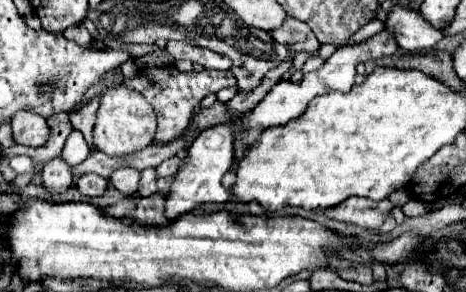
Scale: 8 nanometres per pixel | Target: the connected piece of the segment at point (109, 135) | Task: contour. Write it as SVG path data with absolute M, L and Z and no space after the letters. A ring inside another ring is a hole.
M119 85L107 89L105 95L101 97L101 105L97 109L97 123L93 127L93 145L95 149L103 151L109 157L133 155L153 143L155 127L157 127L155 113L153 107L147 103L147 99L139 91Z

